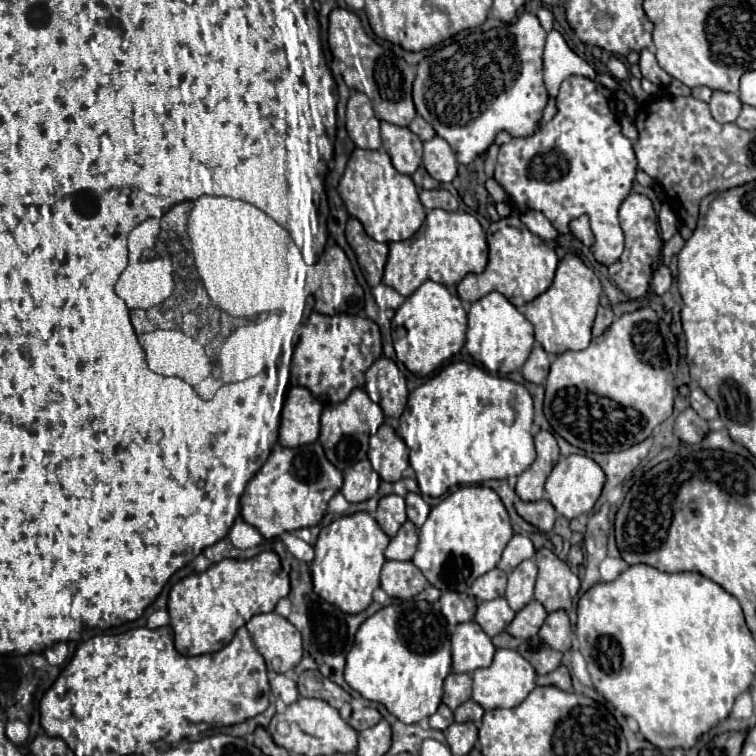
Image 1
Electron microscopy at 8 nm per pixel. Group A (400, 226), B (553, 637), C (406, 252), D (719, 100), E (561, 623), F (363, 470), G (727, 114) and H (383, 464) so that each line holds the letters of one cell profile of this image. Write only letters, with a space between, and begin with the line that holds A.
A
B E
C
D G
F
H

